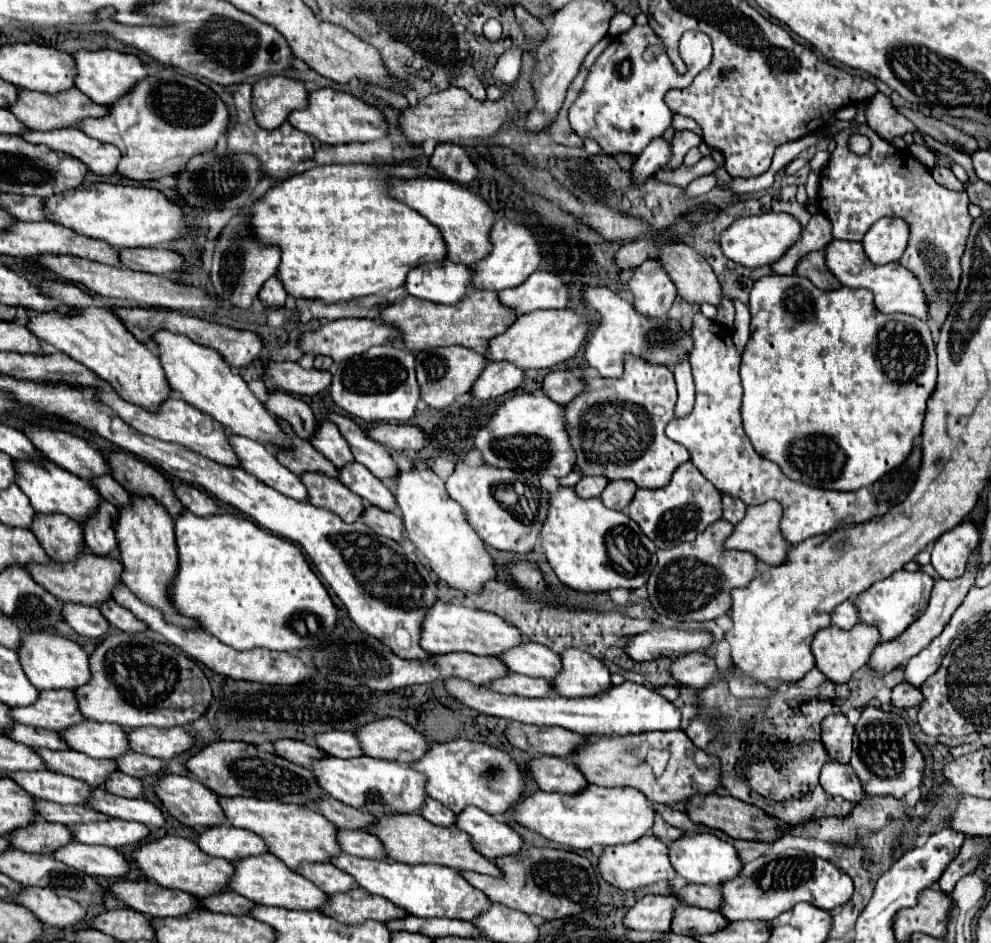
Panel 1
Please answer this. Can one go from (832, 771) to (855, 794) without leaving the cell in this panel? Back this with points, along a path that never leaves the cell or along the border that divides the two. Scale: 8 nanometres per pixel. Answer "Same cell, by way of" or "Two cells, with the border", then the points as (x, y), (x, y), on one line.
Same cell, by way of (838, 788)

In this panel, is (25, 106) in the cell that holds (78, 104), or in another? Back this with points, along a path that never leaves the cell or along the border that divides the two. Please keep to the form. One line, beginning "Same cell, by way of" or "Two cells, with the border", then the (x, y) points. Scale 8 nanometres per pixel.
Same cell, by way of (50, 122)

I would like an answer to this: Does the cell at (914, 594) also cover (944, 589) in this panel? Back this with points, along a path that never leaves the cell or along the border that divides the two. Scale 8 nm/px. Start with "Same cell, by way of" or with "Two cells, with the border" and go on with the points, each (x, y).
Two cells, with the border (903, 632), (912, 623), (915, 623), (915, 620), (918, 620), (919, 616), (922, 616), (923, 612), (927, 609), (936, 581)

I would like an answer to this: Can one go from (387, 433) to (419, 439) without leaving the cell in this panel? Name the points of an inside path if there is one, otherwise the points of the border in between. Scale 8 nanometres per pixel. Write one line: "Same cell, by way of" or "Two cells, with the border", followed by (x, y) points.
Same cell, by way of (403, 434)

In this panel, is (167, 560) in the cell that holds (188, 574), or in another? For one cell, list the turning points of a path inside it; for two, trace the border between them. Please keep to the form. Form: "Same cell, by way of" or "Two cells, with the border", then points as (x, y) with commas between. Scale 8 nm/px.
Two cells, with the border (174, 522), (176, 547), (179, 553), (179, 569), (176, 573), (175, 581), (172, 581), (170, 593), (172, 603), (175, 605), (176, 611), (180, 613)

